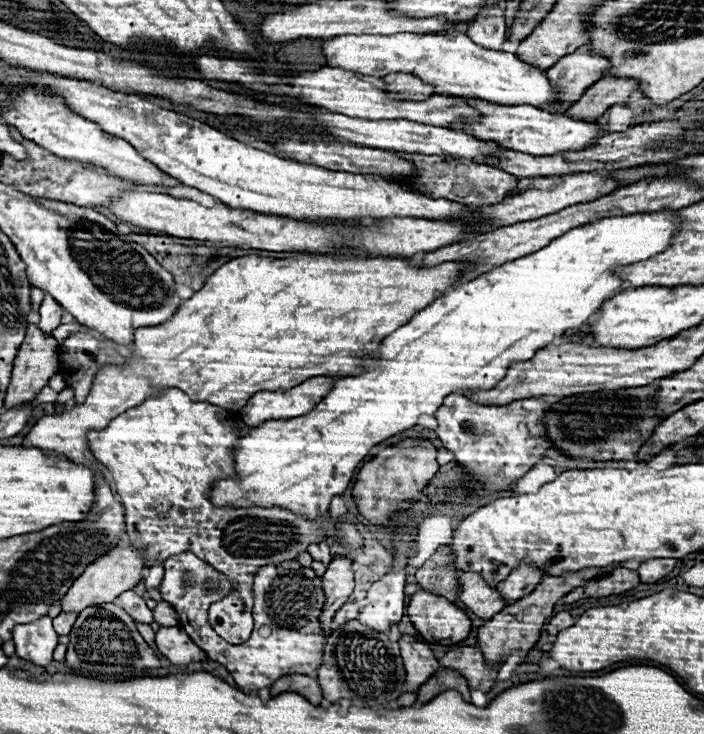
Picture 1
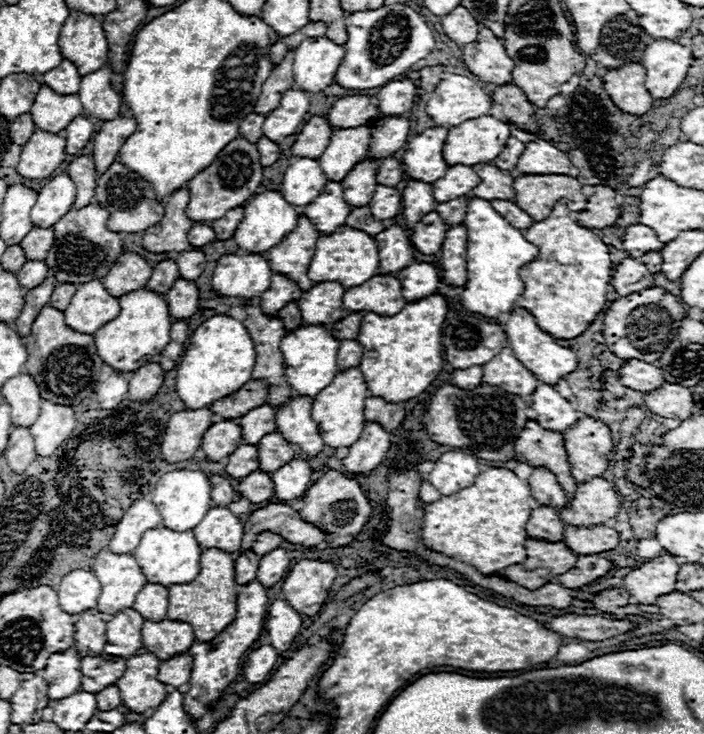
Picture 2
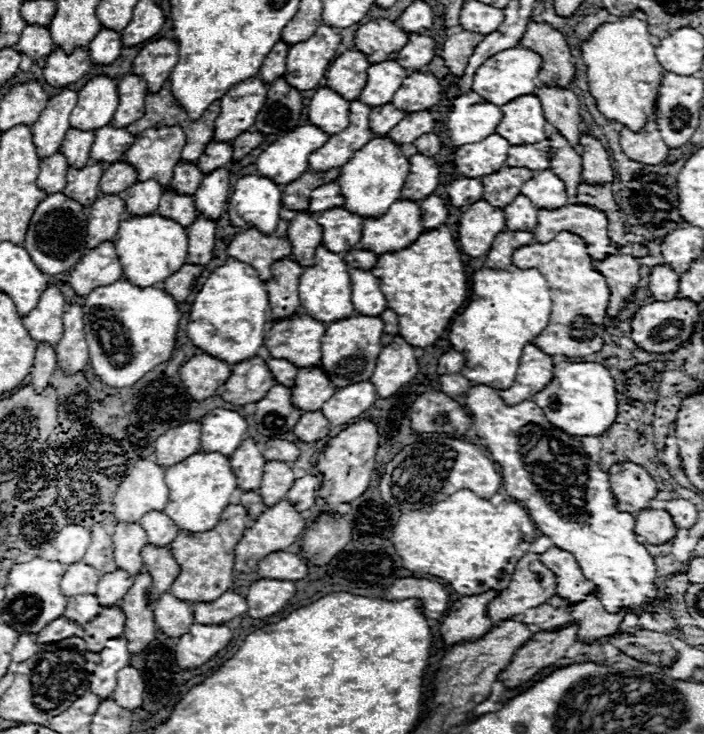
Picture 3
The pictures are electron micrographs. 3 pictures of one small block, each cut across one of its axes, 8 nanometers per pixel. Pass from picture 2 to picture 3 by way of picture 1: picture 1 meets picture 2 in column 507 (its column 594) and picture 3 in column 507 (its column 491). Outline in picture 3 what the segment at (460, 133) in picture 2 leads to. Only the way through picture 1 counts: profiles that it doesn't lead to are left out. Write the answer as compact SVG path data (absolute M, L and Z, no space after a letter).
M518 96L510 100L502 108L504 118L496 126L496 134L506 138L512 146L514 144L534 144L546 138L544 126L546 120L542 116L540 100L532 96Z

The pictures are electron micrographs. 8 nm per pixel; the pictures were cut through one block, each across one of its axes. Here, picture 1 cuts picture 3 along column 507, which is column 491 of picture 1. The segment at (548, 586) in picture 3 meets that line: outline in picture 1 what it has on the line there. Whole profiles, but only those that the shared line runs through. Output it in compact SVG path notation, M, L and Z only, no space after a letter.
M466 572L458 580L460 594L458 600L464 608L468 608L478 618L490 620L494 614L498 614L506 604L502 596L498 596L496 588L490 588L480 576L474 576L474 572Z

